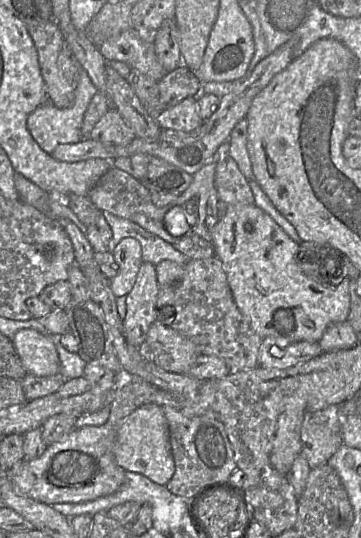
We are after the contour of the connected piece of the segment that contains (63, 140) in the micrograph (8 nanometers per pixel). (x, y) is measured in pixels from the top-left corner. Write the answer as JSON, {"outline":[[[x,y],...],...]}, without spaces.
{"outline":[[[79,65],[79,81],[75,89],[75,97],[71,106],[60,109],[50,101],[47,101],[28,115],[27,129],[41,149],[51,154],[60,144],[77,143],[83,139],[81,133],[83,117],[96,92],[97,89],[88,74]]]}

